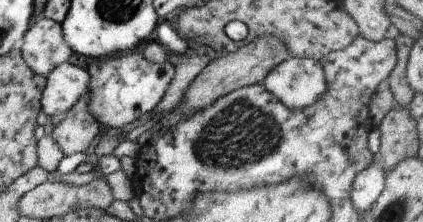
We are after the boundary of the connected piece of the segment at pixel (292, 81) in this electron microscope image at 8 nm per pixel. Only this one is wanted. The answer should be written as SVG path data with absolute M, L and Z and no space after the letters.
M290 56L275 66L263 86L291 110L303 110L319 102L327 92L327 81L319 61Z

